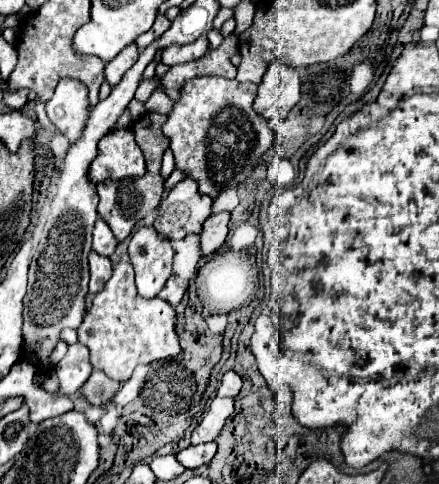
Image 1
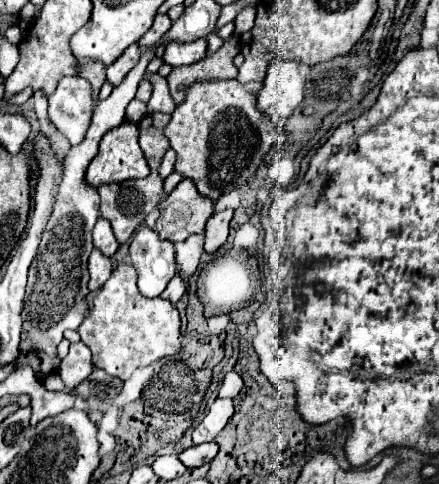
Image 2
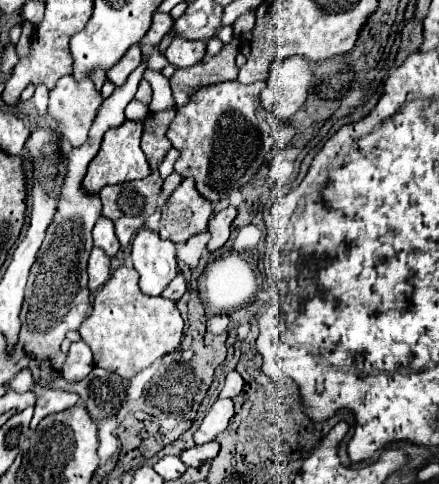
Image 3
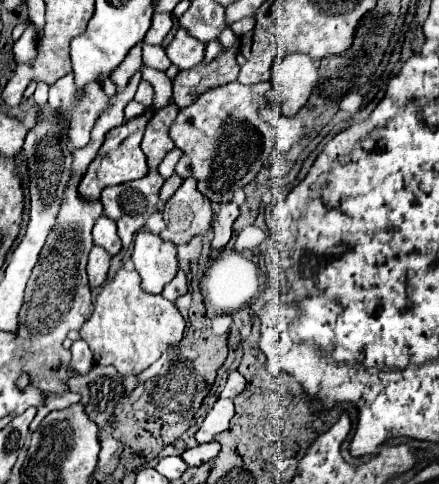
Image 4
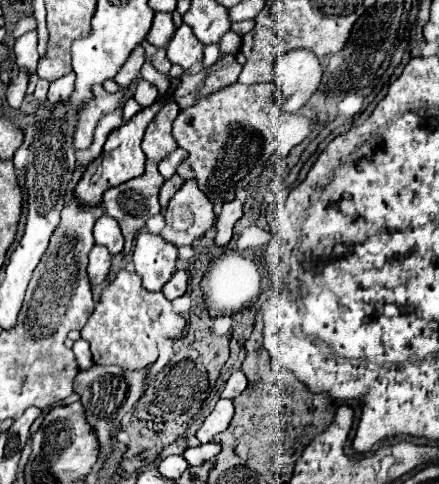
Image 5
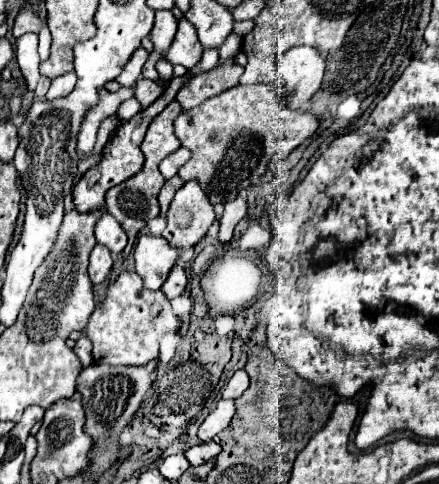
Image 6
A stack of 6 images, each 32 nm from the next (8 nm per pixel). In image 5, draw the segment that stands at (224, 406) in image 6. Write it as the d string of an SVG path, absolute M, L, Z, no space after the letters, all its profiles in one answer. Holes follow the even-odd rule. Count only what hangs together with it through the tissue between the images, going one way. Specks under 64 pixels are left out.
M218 400L216 408L210 412L210 416L204 420L200 430L196 432L196 438L200 442L210 442L214 438L214 434L218 434L218 432L228 428L232 416L234 416L232 400Z

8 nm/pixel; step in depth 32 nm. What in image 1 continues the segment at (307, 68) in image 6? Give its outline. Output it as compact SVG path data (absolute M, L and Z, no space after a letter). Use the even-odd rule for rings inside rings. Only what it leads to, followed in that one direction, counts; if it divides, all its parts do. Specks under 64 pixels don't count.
M272 62L260 82L254 110L268 120L284 120L302 98L302 76L298 68Z

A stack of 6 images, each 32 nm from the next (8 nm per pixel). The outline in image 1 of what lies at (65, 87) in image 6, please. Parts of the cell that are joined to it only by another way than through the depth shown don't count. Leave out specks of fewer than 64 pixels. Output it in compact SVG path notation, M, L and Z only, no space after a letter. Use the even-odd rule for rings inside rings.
M60 80L54 96L46 104L50 122L74 144L84 132L84 124L90 116L88 86L80 80Z

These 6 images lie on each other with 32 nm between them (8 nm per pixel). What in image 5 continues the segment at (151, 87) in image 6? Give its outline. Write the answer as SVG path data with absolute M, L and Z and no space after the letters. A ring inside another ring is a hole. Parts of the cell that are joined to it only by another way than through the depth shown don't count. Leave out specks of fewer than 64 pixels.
M144 78L138 80L138 86L136 86L136 92L134 92L134 98L140 106L150 106L152 102L156 102L156 96L158 96L158 90L154 84L146 82Z

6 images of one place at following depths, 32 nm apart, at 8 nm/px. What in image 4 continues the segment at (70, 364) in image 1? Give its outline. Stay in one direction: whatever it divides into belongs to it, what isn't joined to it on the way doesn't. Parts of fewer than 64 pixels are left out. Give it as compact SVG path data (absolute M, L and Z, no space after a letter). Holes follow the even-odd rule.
M76 340L72 344L70 352L72 352L72 370L74 370L74 374L84 374L94 366L92 352L90 352L90 348L84 340Z

